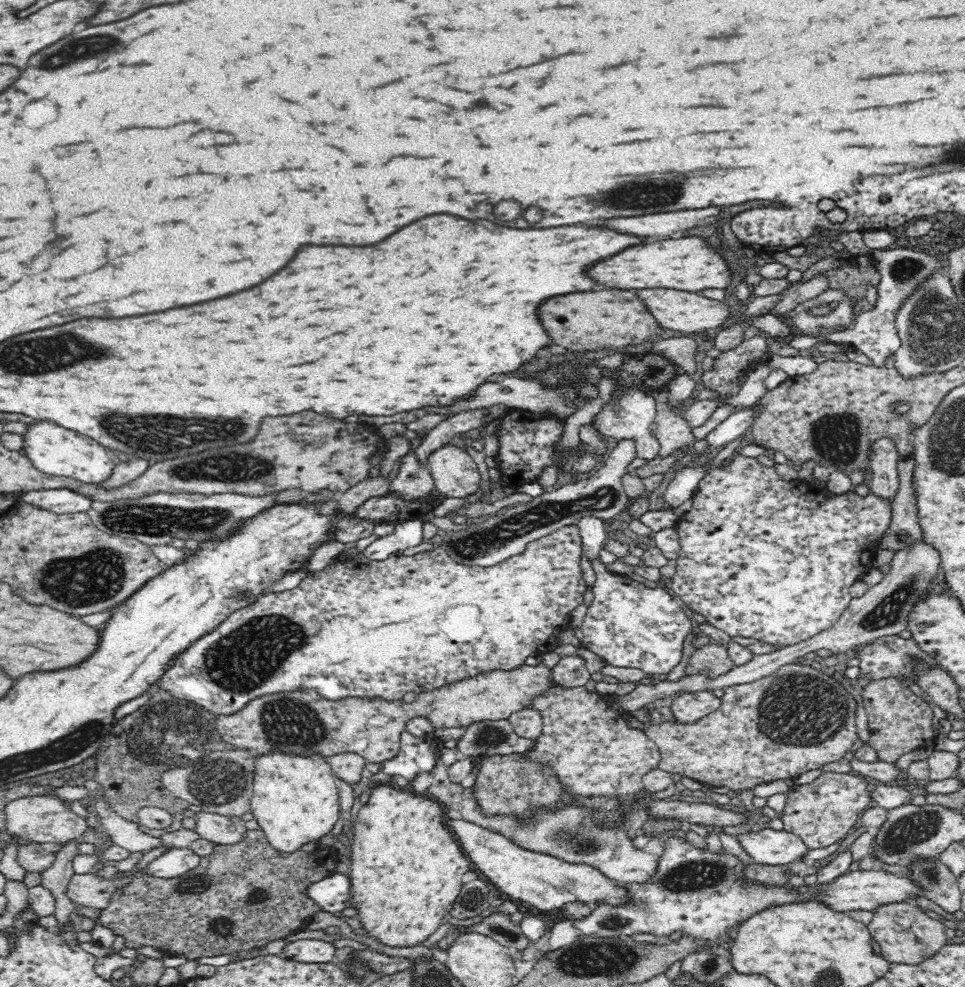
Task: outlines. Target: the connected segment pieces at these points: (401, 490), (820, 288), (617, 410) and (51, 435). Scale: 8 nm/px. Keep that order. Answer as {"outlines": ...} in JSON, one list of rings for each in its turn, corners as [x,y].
{"outlines":[[[[416,431],[416,438],[409,440],[409,451],[400,457],[396,476],[391,480],[390,490],[408,500],[422,499],[435,490],[434,479],[426,464],[422,464],[416,451],[426,436],[426,431]]],[[[814,277],[804,283],[794,283],[779,294],[781,298],[774,308],[756,316],[770,313],[782,318],[794,311],[802,302],[822,294],[826,289],[828,289],[828,279],[826,277]]],[[[628,389],[616,400],[609,401],[603,409],[595,415],[592,425],[604,437],[610,437],[620,441],[621,439],[633,439],[635,441],[637,457],[652,460],[660,456],[660,445],[657,438],[653,438],[651,426],[657,417],[657,404],[652,394],[638,390]]],[[[37,421],[36,424],[28,424],[21,438],[22,448],[34,468],[55,477],[70,477],[83,483],[98,484],[110,478],[116,465],[102,444],[74,430],[66,430],[54,422]]]]}

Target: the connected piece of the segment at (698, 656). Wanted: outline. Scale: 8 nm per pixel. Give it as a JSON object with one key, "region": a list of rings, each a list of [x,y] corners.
{"region":[[[713,641],[694,649],[688,657],[690,660],[685,670],[686,676],[706,674],[709,678],[717,678],[734,667],[728,650]]]}

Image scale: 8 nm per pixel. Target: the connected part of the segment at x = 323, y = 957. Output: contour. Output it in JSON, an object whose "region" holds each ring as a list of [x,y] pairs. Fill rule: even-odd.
{"region":[[[300,939],[289,943],[283,956],[293,961],[306,963],[330,963],[335,961],[336,949],[334,942],[321,939]]]}

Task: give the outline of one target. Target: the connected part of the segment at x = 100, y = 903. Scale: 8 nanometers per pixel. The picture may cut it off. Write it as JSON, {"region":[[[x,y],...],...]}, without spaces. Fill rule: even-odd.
{"region":[[[96,872],[72,875],[65,893],[74,904],[86,901],[92,908],[106,908],[110,902],[110,896],[118,888],[113,879],[106,879]]]}

